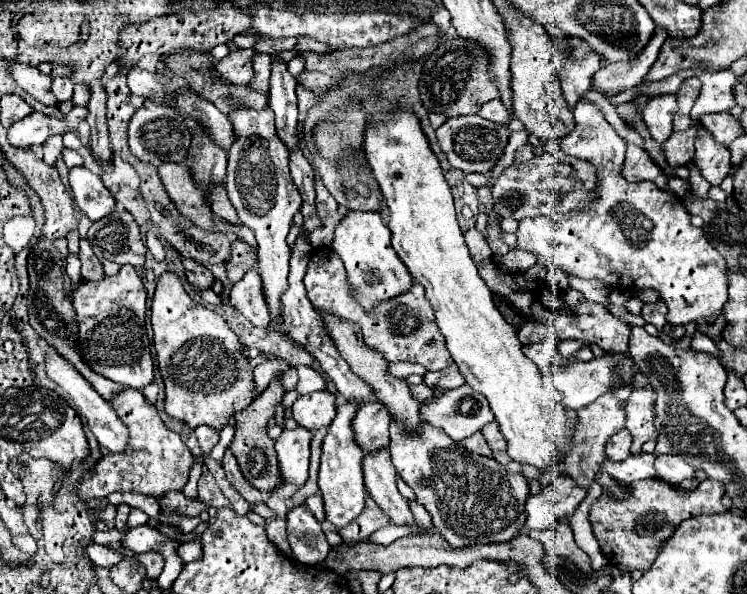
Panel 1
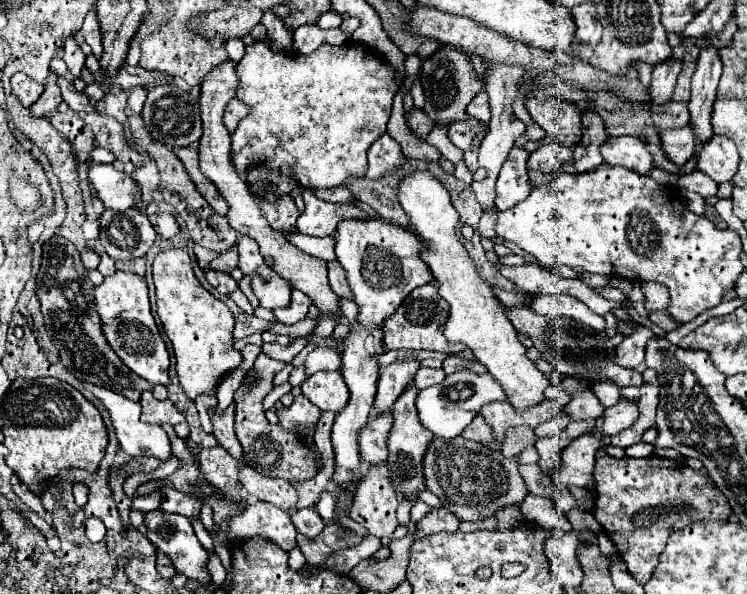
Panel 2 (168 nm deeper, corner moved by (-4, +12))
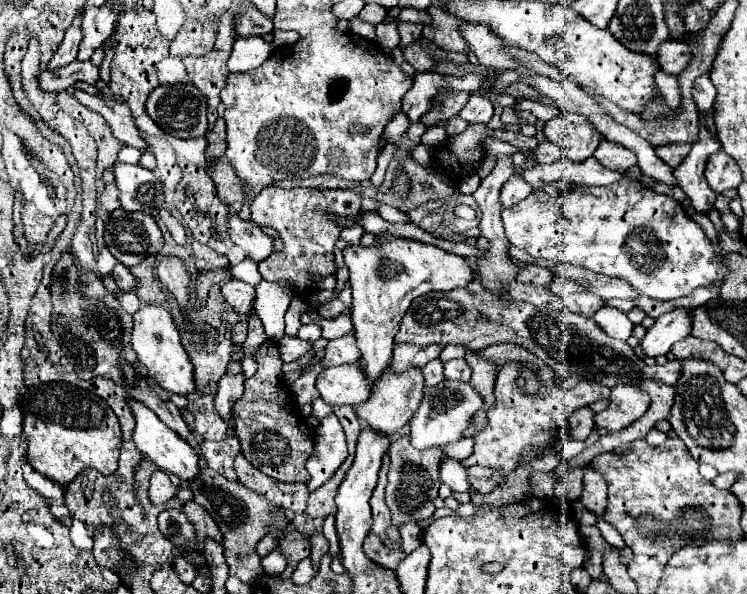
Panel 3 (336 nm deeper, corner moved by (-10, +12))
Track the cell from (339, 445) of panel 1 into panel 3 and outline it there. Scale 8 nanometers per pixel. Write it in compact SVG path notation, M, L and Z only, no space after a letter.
M394 236L382 246L348 246L344 250L344 260L350 270L352 284L352 322L358 348L362 352L362 366L370 382L374 382L390 364L398 324L416 296L444 290L450 292L452 288L470 284L474 280L474 270L462 256L444 252L432 244Z

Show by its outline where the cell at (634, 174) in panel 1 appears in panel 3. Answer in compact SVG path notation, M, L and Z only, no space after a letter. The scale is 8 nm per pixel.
M602 140L600 146L594 152L594 158L608 170L618 170L618 172L626 172L630 166L636 164L636 154L630 152L628 148L622 148L616 142L608 142Z

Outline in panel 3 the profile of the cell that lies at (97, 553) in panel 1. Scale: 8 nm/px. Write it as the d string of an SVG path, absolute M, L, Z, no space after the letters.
M156 471L150 479L148 496L152 504L159 505L174 497L177 489L163 471Z

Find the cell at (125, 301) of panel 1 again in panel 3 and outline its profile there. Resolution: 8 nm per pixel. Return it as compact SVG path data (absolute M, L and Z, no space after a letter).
M142 306L134 314L132 348L136 350L140 362L148 368L152 380L156 380L164 390L182 396L192 394L196 390L194 366L190 362L190 356L180 342L180 332L176 330L172 316L162 306Z

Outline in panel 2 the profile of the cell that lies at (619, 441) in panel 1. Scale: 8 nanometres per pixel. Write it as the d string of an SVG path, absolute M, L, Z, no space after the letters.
M620 398L620 402L616 406L610 406L604 410L604 414L598 418L596 428L604 436L614 436L614 434L630 428L638 420L638 414L640 412L638 412L638 406L634 402Z

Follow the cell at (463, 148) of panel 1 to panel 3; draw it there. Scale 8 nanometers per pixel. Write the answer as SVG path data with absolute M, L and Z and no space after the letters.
M454 116L454 118L450 118L450 120L446 122L446 132L448 132L448 136L456 136L456 134L464 132L466 126L468 126L466 120L462 120L460 116Z

